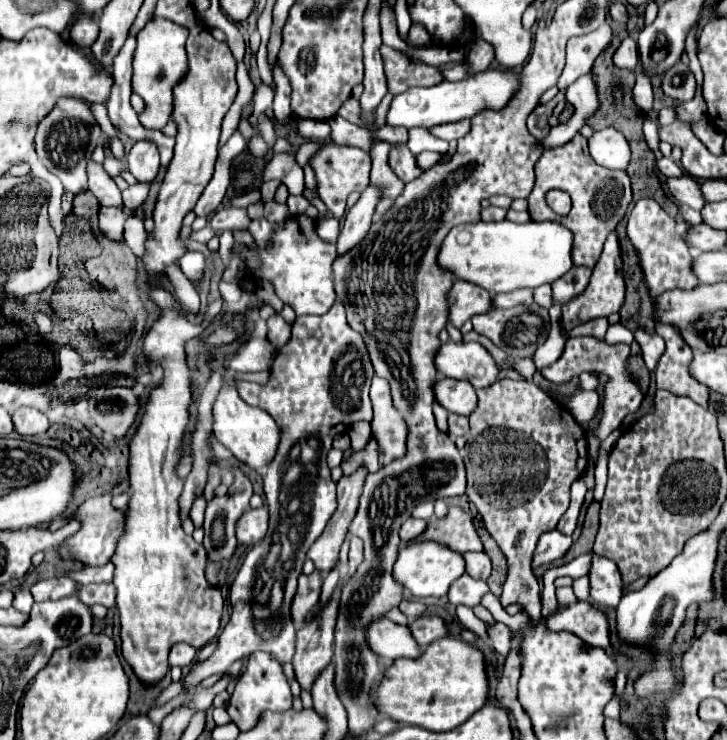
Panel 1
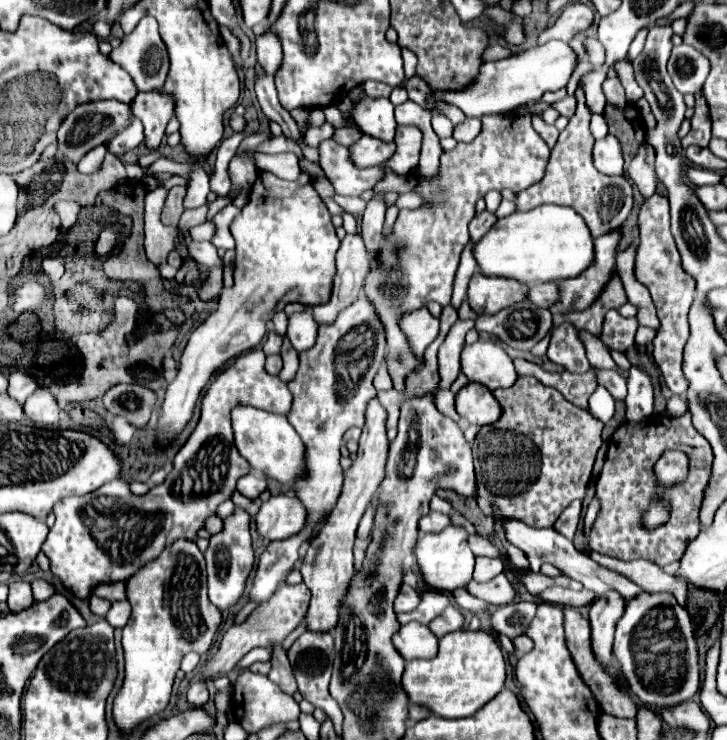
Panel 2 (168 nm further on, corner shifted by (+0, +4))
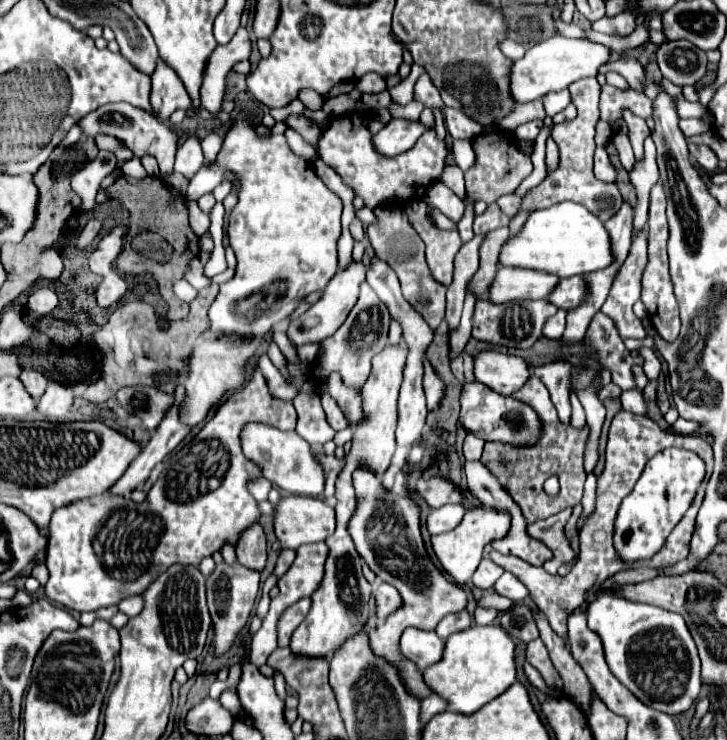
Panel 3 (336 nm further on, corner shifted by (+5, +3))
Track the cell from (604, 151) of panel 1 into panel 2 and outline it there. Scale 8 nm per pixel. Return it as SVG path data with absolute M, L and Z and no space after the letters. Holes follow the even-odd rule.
M608 134L604 140L594 144L594 166L606 176L618 176L624 168L624 158L618 138Z

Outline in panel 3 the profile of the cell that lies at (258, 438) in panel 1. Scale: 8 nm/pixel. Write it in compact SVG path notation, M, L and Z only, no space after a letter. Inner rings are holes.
M247 423L241 429L239 437L241 437L243 453L261 469L263 477L267 477L275 487L289 491L293 495L319 497L323 493L325 471L321 463L313 457L309 443L301 439L295 431L279 431L277 427L263 423Z

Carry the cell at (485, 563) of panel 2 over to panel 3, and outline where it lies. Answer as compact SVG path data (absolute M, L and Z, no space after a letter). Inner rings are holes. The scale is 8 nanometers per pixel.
M483 559L483 561L479 563L475 575L473 575L473 585L479 587L479 589L483 589L483 591L487 591L487 589L491 589L491 585L493 585L501 575L503 575L503 569L501 569L499 565L495 565L495 563L489 561L489 559Z

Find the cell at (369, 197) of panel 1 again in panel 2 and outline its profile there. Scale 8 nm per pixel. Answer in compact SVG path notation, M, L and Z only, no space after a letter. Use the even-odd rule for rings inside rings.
M348 234L342 240L342 246L336 254L336 266L338 266L338 272L334 276L330 300L326 304L312 308L314 320L318 324L332 324L338 312L348 308L362 292L364 276L368 274L370 262L360 234L356 236Z

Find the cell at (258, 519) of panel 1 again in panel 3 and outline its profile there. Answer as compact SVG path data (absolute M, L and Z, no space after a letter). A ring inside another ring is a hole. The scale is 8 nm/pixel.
M285 495L275 507L273 529L281 547L285 549L297 549L299 545L305 545L305 543L325 541L325 537L329 537L335 531L335 511L319 497L313 499L305 495Z

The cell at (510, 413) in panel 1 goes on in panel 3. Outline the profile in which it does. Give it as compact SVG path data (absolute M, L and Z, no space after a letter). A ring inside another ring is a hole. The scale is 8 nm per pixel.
M531 375L525 381L525 385L519 391L515 391L511 397L519 399L521 403L527 403L539 415L541 437L537 439L535 445L511 445L511 443L487 441L479 461L483 465L487 465L487 469L497 477L501 487L521 507L525 521L535 523L537 519L547 519L549 515L555 515L561 509L573 507L581 501L583 483L585 483L585 475L587 475L585 467L583 467L583 459L585 459L585 449L587 449L587 441L589 441L589 427L587 425L573 427L573 425L561 423L555 413L555 405L549 399L547 387L535 375ZM553 475L557 475L559 485L561 485L561 489L555 497L547 495L543 489L545 479L549 479Z

